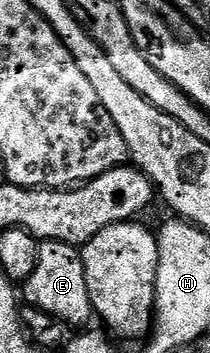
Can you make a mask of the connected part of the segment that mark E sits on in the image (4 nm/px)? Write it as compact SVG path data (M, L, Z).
M40 241L38 264L34 266L34 272L22 282L22 297L27 304L38 311L46 311L46 315L58 319L65 327L87 326L87 321L93 320L94 314L90 291L86 287L86 267L81 250L61 241Z

